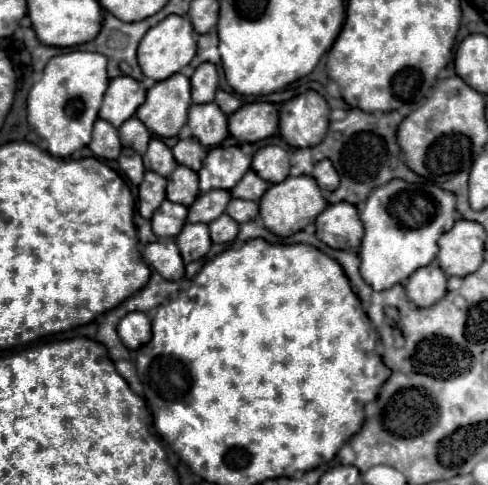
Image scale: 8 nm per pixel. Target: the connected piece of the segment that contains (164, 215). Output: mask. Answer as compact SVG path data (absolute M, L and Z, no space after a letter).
M164 199L152 217L152 231L156 237L176 237L186 225L188 209Z

